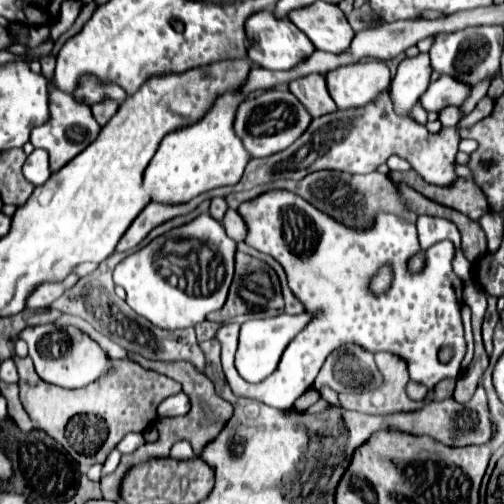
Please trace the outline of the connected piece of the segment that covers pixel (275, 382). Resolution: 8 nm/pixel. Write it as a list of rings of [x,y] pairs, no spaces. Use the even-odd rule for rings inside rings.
[[[288,190],[266,192],[244,202],[238,212],[248,224],[246,244],[282,264],[292,294],[312,318],[284,350],[276,372],[260,384],[242,380],[234,366],[240,326],[224,324],[218,330],[216,338],[222,342],[224,376],[236,396],[254,398],[268,406],[288,410],[296,398],[312,388],[328,354],[346,344],[362,346],[372,354],[388,350],[404,358],[410,380],[430,390],[444,378],[458,378],[462,352],[456,352],[448,364],[438,360],[438,350],[442,346],[466,350],[460,320],[464,284],[452,270],[456,252],[452,242],[444,240],[430,246],[426,250],[424,272],[408,274],[406,262],[420,250],[418,232],[412,222],[392,212],[376,214],[368,228],[352,228]],[[386,264],[392,268],[392,282],[386,292],[374,294],[370,290],[370,280]]]

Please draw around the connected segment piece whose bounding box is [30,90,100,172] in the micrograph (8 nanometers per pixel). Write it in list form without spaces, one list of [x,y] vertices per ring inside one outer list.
[[[62,90],[50,92],[50,118],[42,126],[36,126],[30,134],[30,142],[34,148],[44,148],[50,152],[50,168],[52,172],[60,170],[66,162],[70,162],[74,156],[78,156],[88,144],[92,144],[100,134],[100,126],[92,118],[92,112],[88,106],[74,102],[72,96],[64,94]]]

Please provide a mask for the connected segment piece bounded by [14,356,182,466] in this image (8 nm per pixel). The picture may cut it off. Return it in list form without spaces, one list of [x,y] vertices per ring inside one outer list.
[[[14,356],[14,362],[20,374],[20,382],[18,382],[20,400],[26,412],[40,426],[40,430],[44,430],[48,436],[60,442],[64,450],[68,450],[68,454],[72,454],[72,458],[82,466],[92,466],[90,464],[92,458],[96,464],[98,462],[104,464],[108,454],[116,448],[116,444],[126,434],[146,432],[146,428],[152,426],[154,420],[158,420],[158,414],[156,414],[158,404],[164,398],[174,396],[182,390],[182,386],[172,378],[146,370],[136,362],[126,362],[126,360],[124,362],[114,360],[116,370],[108,378],[102,378],[100,382],[80,390],[66,390],[40,380],[38,374],[34,372],[30,358]]]

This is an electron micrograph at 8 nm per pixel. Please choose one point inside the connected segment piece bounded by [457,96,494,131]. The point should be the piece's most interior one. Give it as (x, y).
(484, 107)

